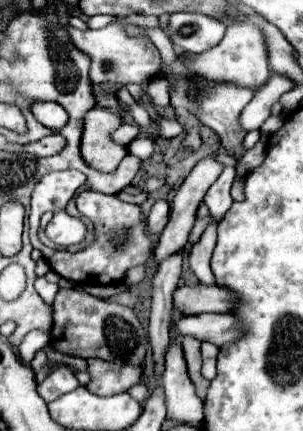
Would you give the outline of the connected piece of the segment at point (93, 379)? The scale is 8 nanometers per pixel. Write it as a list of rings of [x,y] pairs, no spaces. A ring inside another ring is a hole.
[[[96,358],[86,360],[88,362],[88,390],[98,396],[114,396],[120,392],[126,392],[134,384],[140,382],[144,368],[134,364],[108,364]]]

